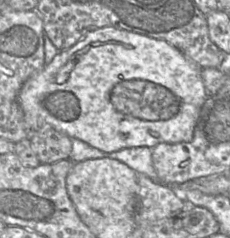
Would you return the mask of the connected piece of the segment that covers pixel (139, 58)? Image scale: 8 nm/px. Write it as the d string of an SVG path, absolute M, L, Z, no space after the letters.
M102 27L90 31L72 47L59 51L50 63L32 75L21 87L18 102L33 132L53 128L103 152L189 142L208 97L201 70L164 40L115 27Z

